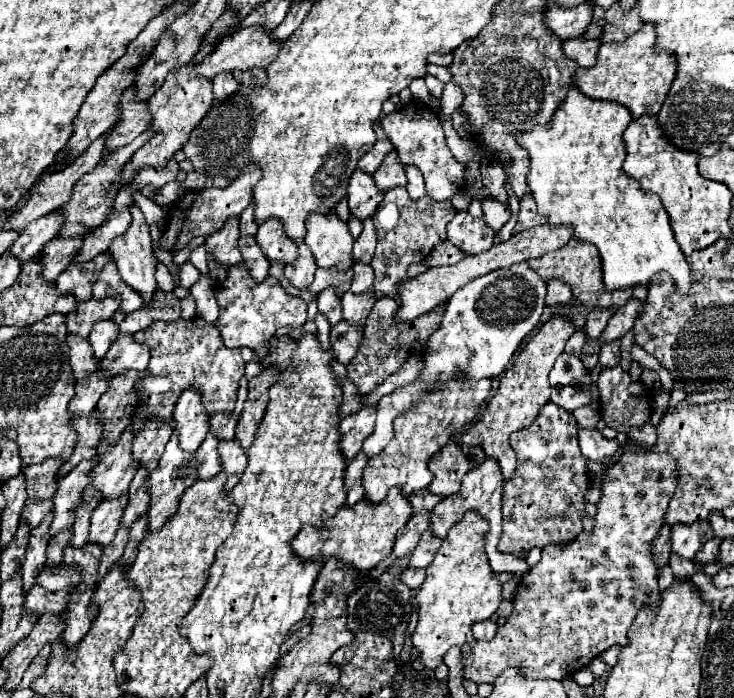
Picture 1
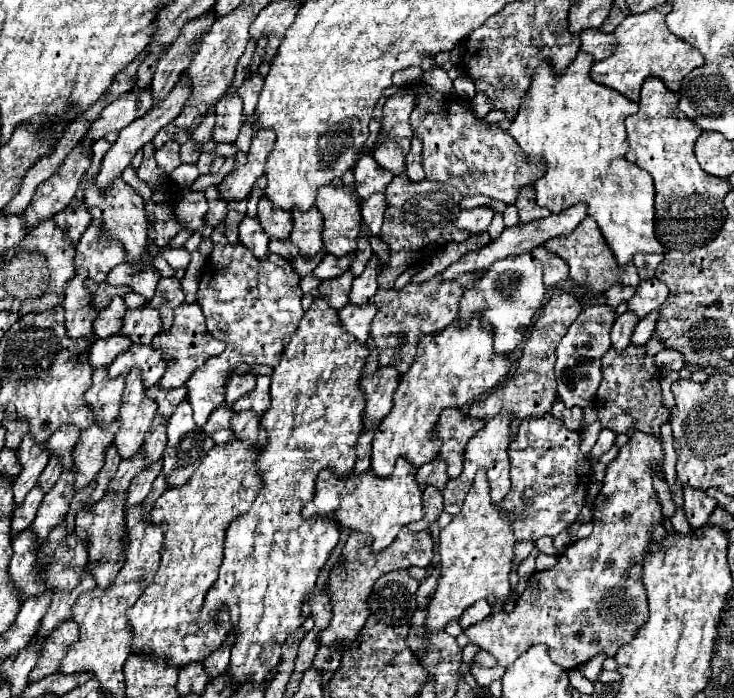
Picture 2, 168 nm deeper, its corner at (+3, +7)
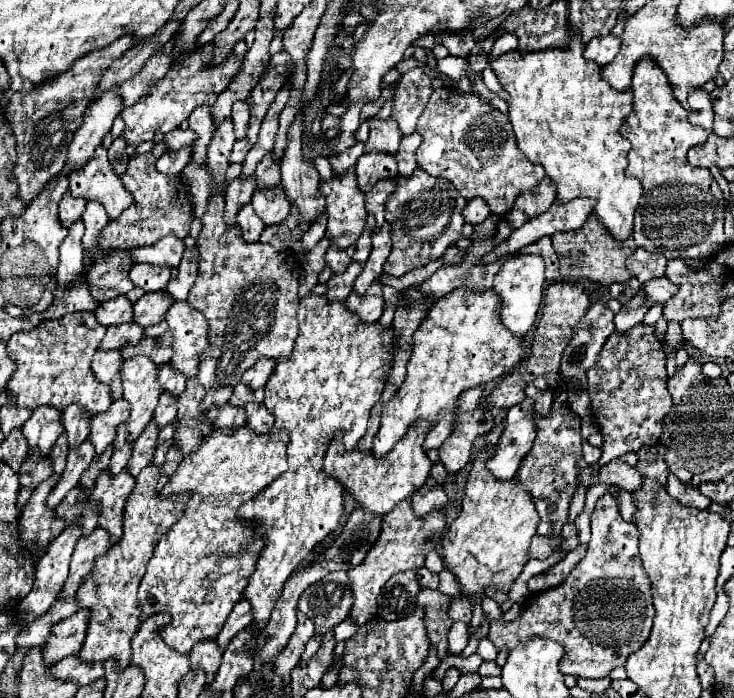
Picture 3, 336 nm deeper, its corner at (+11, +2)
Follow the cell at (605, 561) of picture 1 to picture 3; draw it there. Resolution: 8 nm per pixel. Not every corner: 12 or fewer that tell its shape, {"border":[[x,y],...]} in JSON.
{"border":[[607,486],[585,558],[487,638],[563,644],[605,678],[641,648],[653,602],[639,530]]}

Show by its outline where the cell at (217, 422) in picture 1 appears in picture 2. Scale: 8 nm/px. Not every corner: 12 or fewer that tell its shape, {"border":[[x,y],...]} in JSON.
{"border":[[255,373],[235,375],[227,385],[225,405],[233,405],[255,387]]}

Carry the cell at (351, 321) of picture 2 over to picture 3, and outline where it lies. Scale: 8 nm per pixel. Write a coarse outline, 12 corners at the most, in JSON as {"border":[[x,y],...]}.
{"border":[[377,282],[365,296],[351,294],[347,310],[361,322],[373,324],[381,318],[383,294]]}

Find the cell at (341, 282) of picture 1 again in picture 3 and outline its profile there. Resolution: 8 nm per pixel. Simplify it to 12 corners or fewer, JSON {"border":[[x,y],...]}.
{"border":[[355,246],[325,252],[325,266],[333,274],[345,272]]}

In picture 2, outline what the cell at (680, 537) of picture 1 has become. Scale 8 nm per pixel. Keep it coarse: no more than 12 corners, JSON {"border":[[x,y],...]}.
{"border":[[693,487],[683,489],[691,527],[703,527],[717,499]]}

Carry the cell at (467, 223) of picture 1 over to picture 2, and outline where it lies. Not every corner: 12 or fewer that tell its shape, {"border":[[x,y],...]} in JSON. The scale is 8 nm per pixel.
{"border":[[489,207],[463,209],[455,221],[469,233],[487,231]]}

